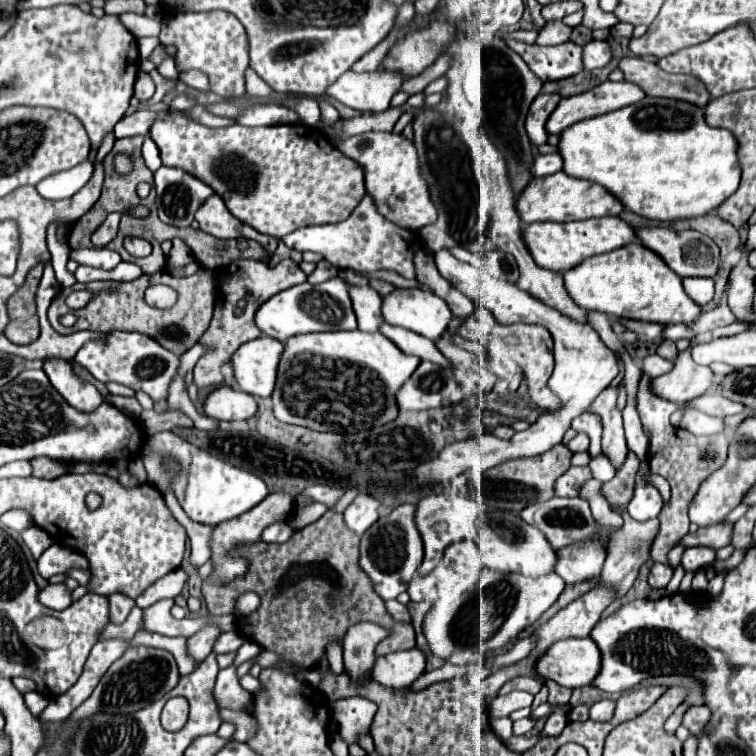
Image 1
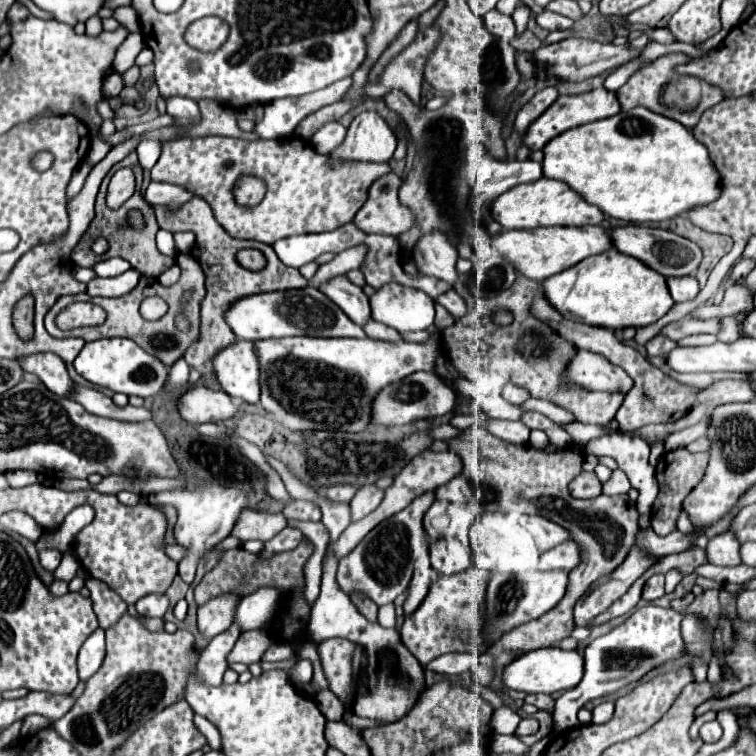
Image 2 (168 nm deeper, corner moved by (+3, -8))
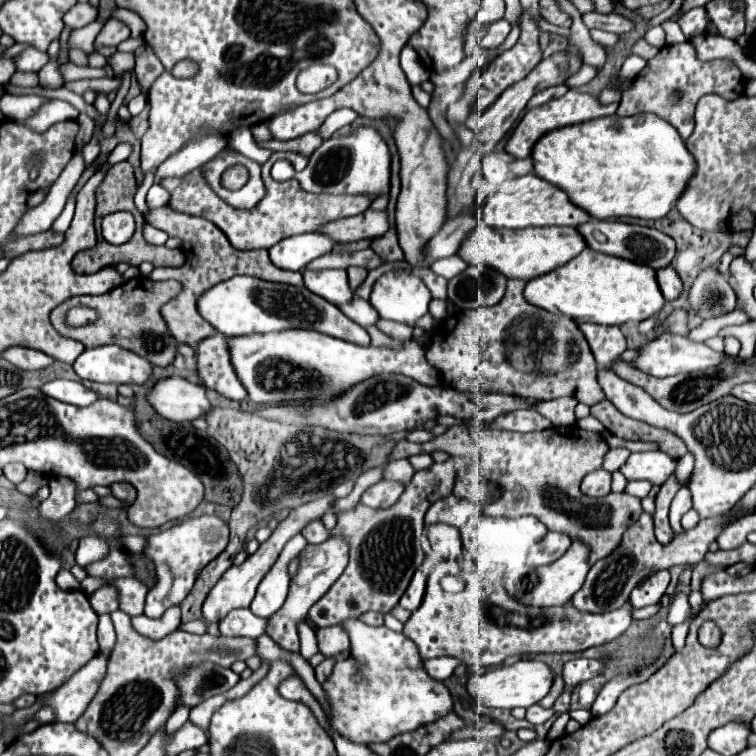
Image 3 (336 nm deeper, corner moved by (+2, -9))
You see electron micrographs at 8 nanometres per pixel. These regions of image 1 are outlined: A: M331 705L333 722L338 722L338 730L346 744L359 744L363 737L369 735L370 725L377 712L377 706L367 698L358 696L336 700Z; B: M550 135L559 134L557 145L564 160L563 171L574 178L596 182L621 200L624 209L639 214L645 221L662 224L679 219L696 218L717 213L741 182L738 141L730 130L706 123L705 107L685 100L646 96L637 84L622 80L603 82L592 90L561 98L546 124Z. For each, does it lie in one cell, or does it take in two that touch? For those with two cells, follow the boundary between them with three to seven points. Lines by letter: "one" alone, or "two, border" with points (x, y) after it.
A: one
B: two, border (645, 97), (633, 104), (577, 121), (566, 127), (559, 134)

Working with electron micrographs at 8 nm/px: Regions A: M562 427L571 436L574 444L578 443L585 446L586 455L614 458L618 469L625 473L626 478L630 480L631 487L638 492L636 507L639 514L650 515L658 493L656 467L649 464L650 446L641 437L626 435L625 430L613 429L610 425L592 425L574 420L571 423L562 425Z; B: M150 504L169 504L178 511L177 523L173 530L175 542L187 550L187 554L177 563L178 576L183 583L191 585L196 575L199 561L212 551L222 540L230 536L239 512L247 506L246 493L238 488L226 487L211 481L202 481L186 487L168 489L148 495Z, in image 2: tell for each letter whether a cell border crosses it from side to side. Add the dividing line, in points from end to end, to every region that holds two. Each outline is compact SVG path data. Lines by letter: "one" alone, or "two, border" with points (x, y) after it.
A: two, border (625, 435), (620, 433), (605, 434), (593, 437), (583, 445)
B: one

